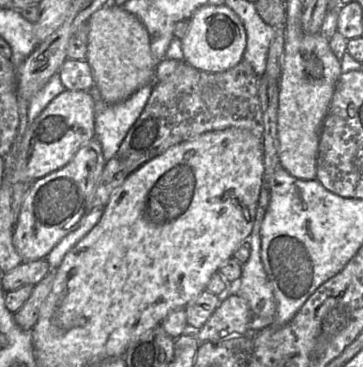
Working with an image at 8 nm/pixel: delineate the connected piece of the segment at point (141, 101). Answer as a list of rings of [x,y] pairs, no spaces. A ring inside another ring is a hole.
[[[153,81],[117,104],[108,104],[97,89],[90,91],[95,100],[95,137],[100,142],[105,161],[119,150],[129,129],[142,113],[156,81]]]

